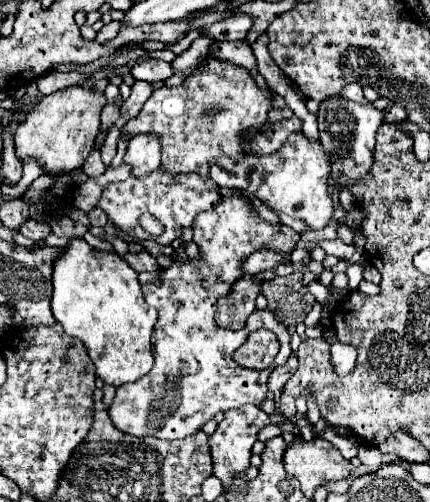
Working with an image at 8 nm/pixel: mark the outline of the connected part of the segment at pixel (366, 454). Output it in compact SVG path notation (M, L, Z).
M361 445L357 457L364 466L375 472L383 464L398 464L398 458L394 454L382 454L377 447Z

